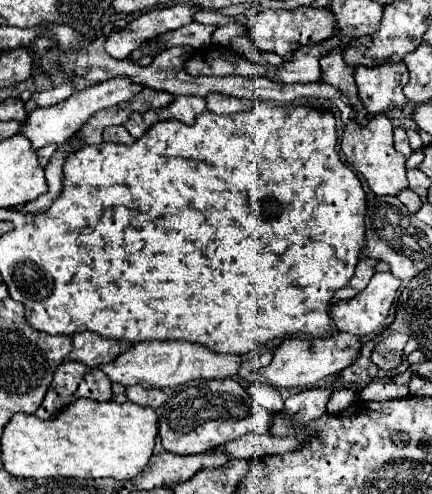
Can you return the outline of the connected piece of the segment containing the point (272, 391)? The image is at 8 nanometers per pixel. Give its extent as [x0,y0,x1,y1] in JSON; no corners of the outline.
[249,383,283,413]

